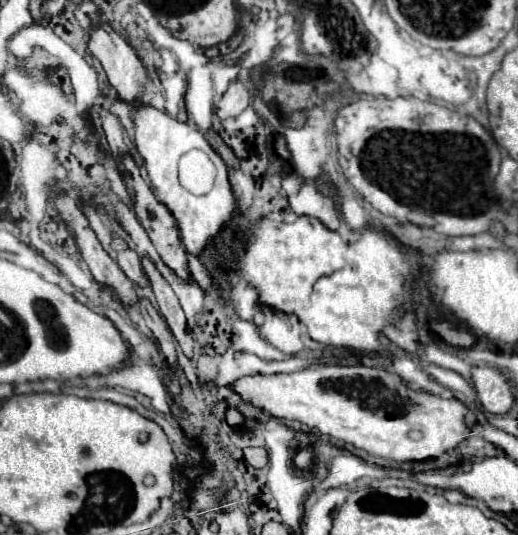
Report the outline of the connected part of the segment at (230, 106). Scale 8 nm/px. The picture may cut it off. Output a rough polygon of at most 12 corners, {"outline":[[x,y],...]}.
{"outline":[[234,80],[222,96],[220,120],[238,116],[252,102],[248,86]]}

